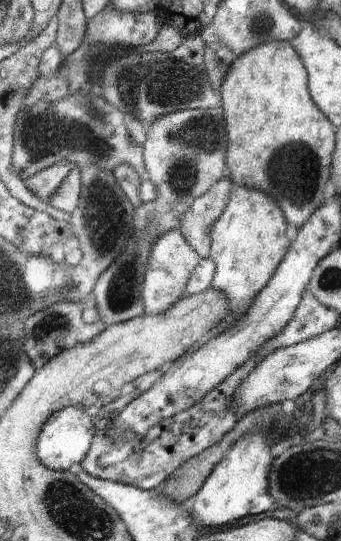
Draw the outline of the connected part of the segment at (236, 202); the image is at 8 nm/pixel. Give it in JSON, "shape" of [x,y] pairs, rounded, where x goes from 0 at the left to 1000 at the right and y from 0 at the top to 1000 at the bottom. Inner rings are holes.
{"shape":[[[686,342],[680,375],[657,392],[657,405],[633,412],[622,429],[622,479],[633,499],[619,530],[657,540],[674,571],[718,571],[742,562],[842,471],[839,405],[815,375],[751,348]]]}

